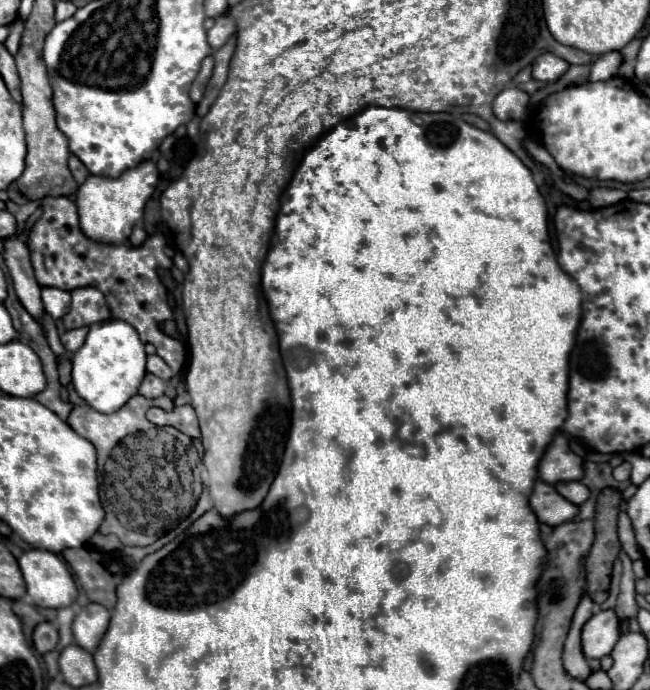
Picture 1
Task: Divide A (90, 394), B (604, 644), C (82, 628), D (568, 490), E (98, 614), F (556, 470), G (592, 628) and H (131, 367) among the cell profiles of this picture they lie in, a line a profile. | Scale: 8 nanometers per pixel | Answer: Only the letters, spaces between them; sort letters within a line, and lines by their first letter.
A H
B G
C E
D
F

